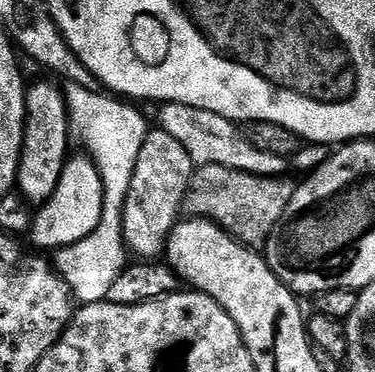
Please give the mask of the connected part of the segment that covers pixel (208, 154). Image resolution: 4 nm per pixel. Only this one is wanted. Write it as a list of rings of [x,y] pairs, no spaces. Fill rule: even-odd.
[[[162,104],[160,110],[160,126],[165,132],[172,134],[172,138],[176,138],[176,142],[180,142],[184,150],[188,150],[195,165],[228,166],[232,170],[244,170],[257,176],[280,176],[287,171],[287,157],[256,150],[256,146],[248,142],[245,131],[235,121],[220,114],[212,114],[212,110],[200,110],[196,106],[183,104]]]

